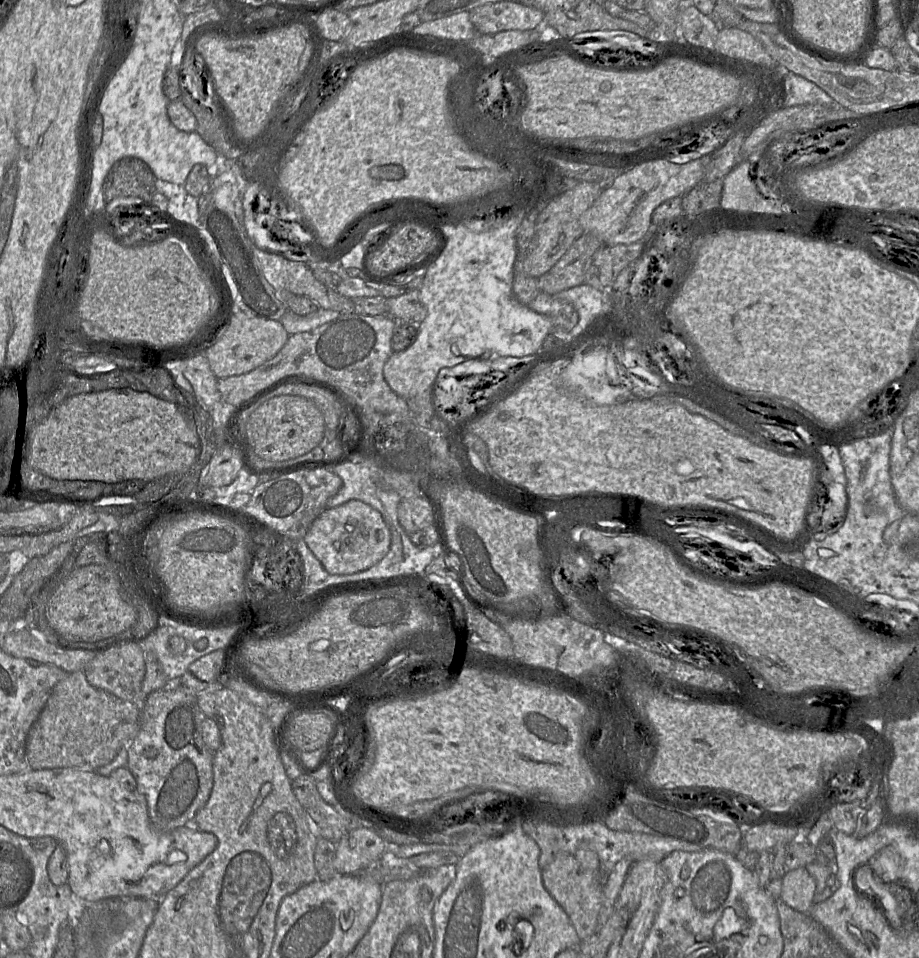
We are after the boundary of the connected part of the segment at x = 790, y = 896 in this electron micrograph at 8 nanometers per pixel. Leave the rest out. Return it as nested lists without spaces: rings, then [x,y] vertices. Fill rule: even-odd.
[[[805,867],[787,871],[782,878],[781,900],[800,913],[810,912],[815,892],[815,880]]]

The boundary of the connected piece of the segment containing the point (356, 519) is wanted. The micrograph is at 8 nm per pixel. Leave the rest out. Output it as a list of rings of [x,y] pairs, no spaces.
[[[350,500],[326,508],[314,520],[304,541],[327,572],[348,575],[367,570],[383,559],[390,549],[391,532],[379,511],[362,501]]]

